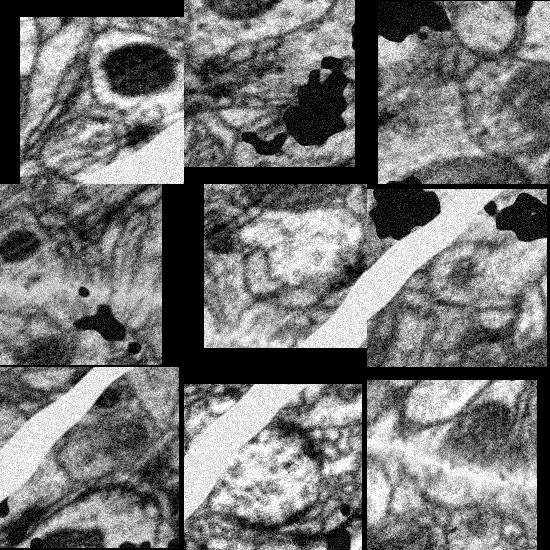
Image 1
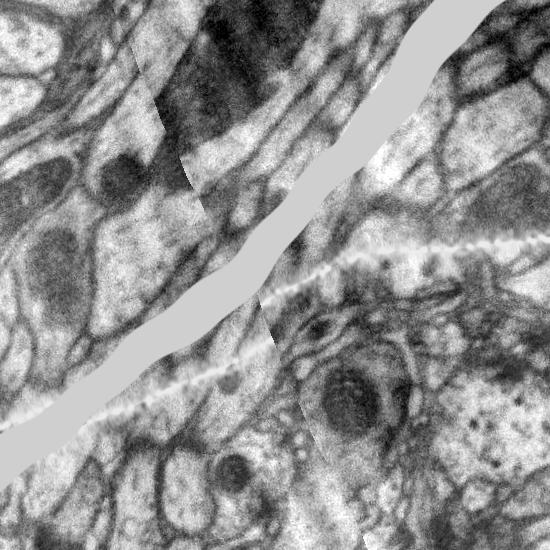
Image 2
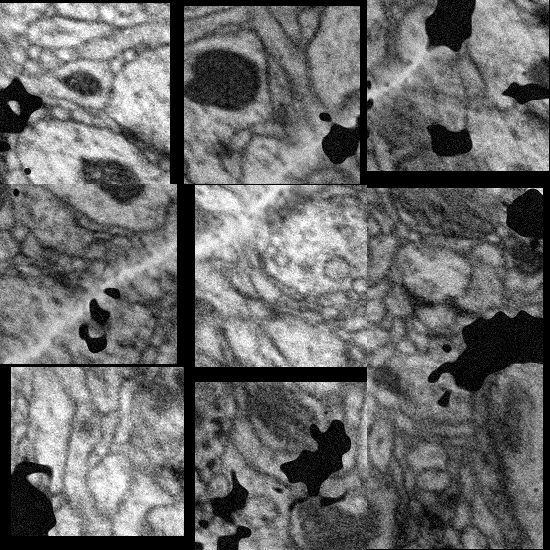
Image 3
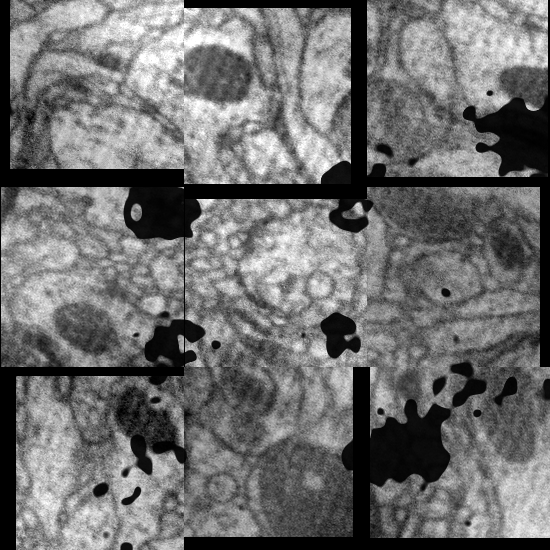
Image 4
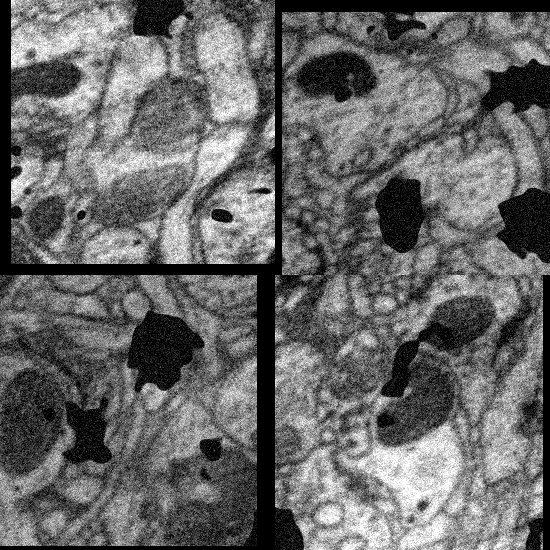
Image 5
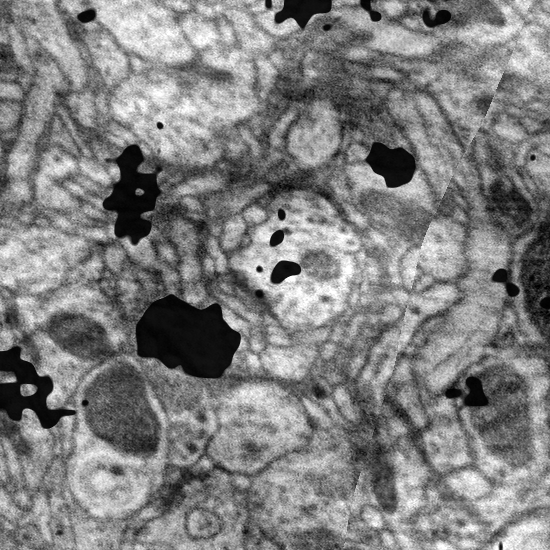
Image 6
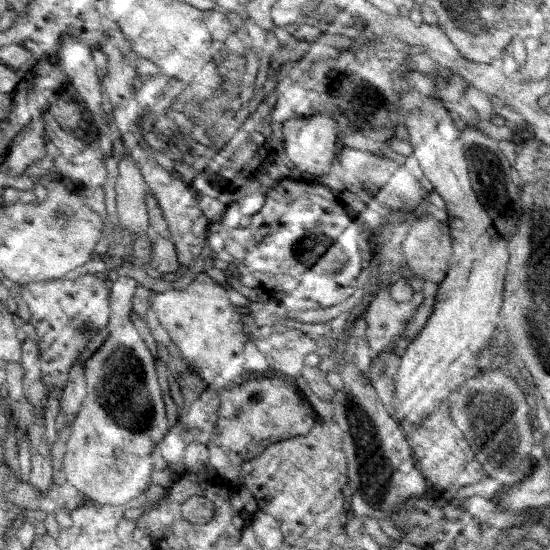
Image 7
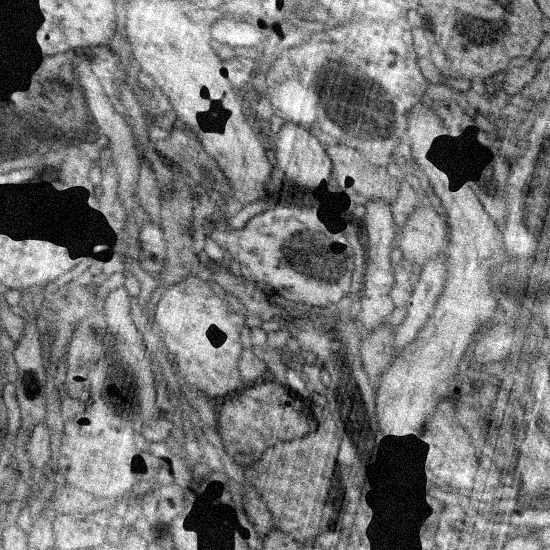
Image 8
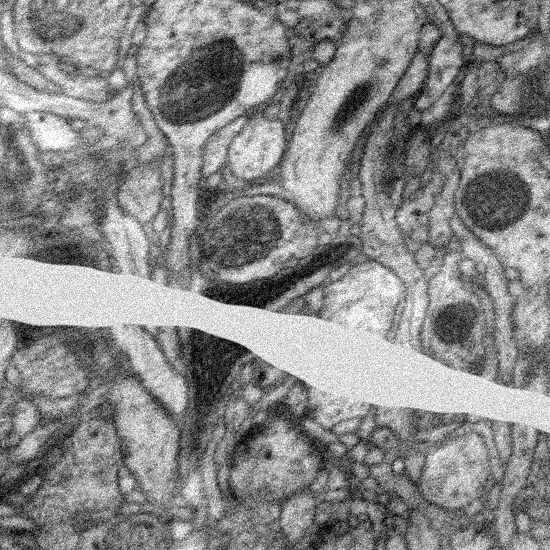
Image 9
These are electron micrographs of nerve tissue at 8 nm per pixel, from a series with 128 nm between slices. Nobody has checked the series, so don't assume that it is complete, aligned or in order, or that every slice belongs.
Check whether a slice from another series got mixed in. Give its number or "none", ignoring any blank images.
2

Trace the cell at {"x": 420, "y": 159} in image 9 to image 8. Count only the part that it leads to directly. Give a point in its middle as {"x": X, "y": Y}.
{"x": 148, "y": 192}

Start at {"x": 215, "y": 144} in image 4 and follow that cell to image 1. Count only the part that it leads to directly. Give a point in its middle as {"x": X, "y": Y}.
{"x": 175, "y": 93}

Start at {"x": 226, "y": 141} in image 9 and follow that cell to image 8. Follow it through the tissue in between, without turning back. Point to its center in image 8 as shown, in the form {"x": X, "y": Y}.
{"x": 359, "y": 181}

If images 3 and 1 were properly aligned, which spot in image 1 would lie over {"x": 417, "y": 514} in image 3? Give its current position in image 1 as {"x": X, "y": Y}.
{"x": 495, "y": 353}

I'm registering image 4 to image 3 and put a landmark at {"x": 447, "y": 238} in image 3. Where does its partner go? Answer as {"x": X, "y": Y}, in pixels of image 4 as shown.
{"x": 436, "y": 243}

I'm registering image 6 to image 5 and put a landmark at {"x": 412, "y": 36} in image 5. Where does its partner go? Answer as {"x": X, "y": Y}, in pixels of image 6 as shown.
{"x": 138, "y": 38}

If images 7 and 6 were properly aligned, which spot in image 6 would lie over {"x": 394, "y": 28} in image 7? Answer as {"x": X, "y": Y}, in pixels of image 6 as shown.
{"x": 389, "y": 41}

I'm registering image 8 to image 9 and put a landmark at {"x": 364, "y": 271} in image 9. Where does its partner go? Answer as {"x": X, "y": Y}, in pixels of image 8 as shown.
{"x": 190, "y": 293}

